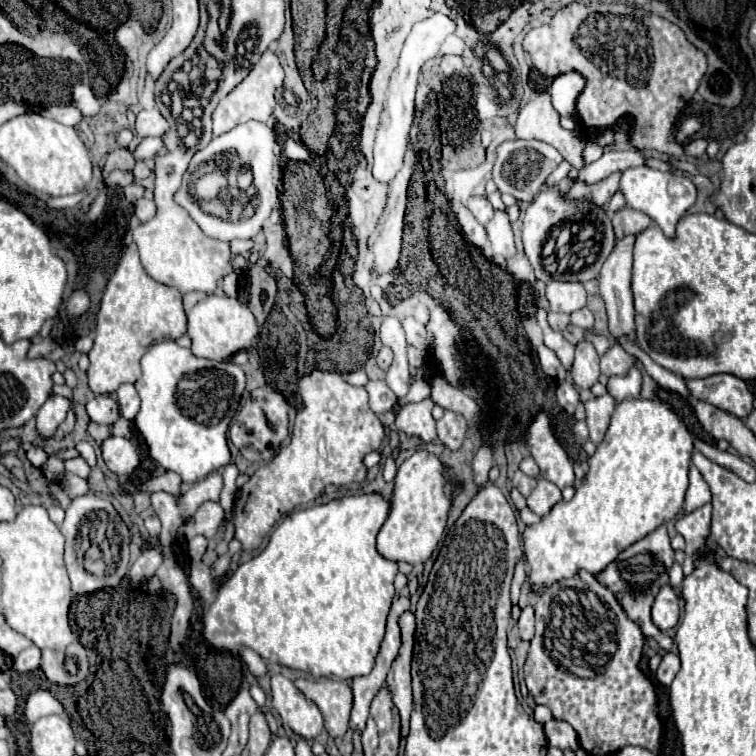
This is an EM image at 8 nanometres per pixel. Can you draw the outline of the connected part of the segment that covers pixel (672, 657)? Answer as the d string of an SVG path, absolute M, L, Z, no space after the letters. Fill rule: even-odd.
M665 653L661 665L659 665L657 673L655 673L657 681L659 681L663 687L669 687L669 685L673 683L673 679L675 679L679 667L681 667L681 663L679 663L679 655L675 655L675 653Z

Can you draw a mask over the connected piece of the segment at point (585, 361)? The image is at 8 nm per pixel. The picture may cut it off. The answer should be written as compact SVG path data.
M581 341L575 347L575 363L571 369L573 381L581 389L589 389L599 377L599 355L591 341Z

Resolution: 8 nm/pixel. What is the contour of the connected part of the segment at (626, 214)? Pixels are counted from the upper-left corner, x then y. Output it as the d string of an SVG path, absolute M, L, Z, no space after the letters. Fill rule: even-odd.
M629 207L613 213L611 221L613 221L613 231L615 231L617 241L623 239L623 235L639 235L651 225L651 219L647 215Z

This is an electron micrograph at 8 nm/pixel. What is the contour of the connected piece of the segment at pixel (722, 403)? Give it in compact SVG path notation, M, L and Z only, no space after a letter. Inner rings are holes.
M711 375L703 379L687 379L685 381L691 397L705 401L741 421L753 409L753 395L747 383L735 375Z

